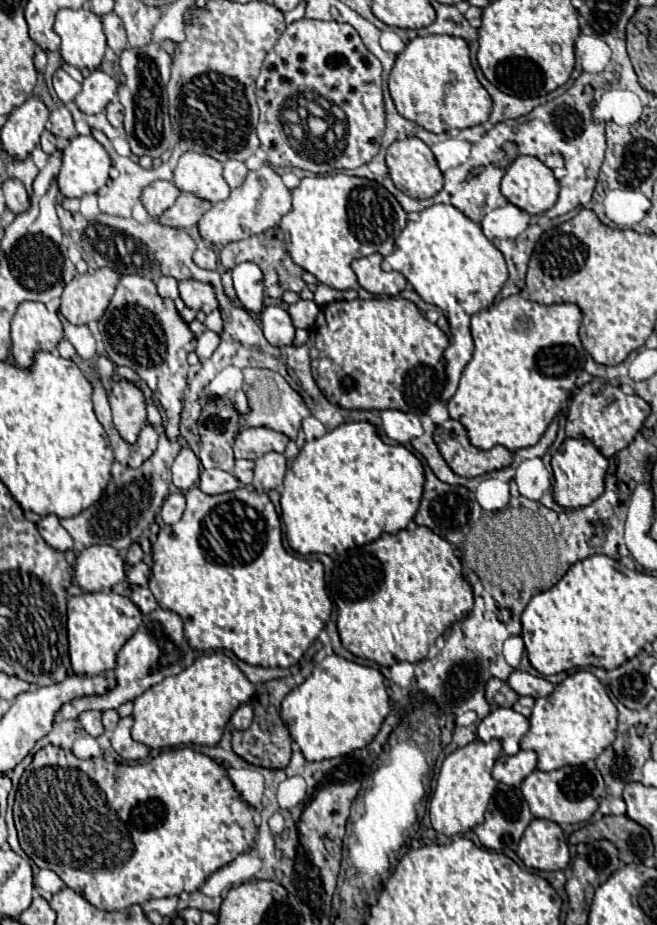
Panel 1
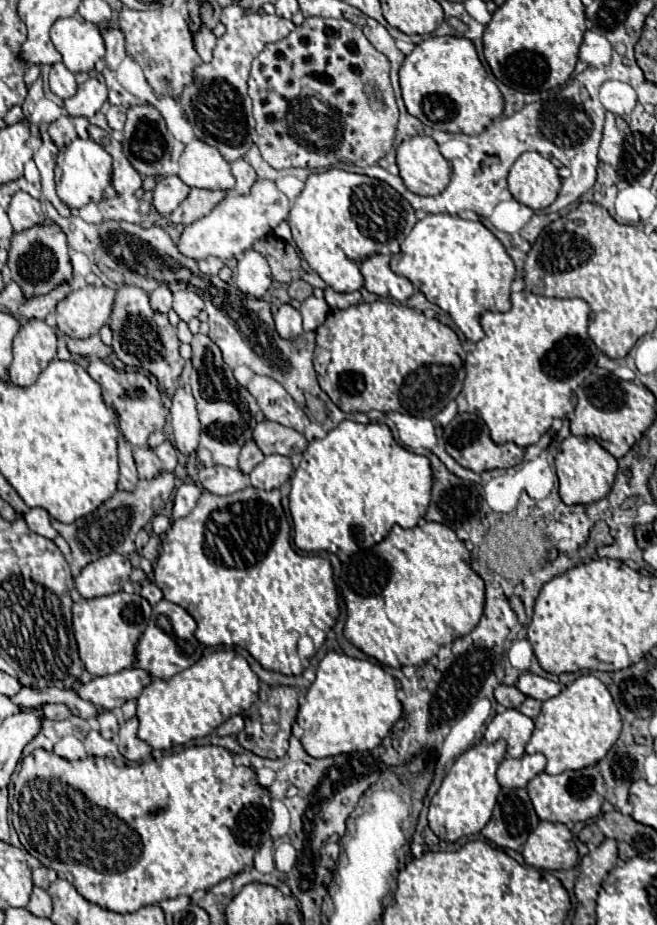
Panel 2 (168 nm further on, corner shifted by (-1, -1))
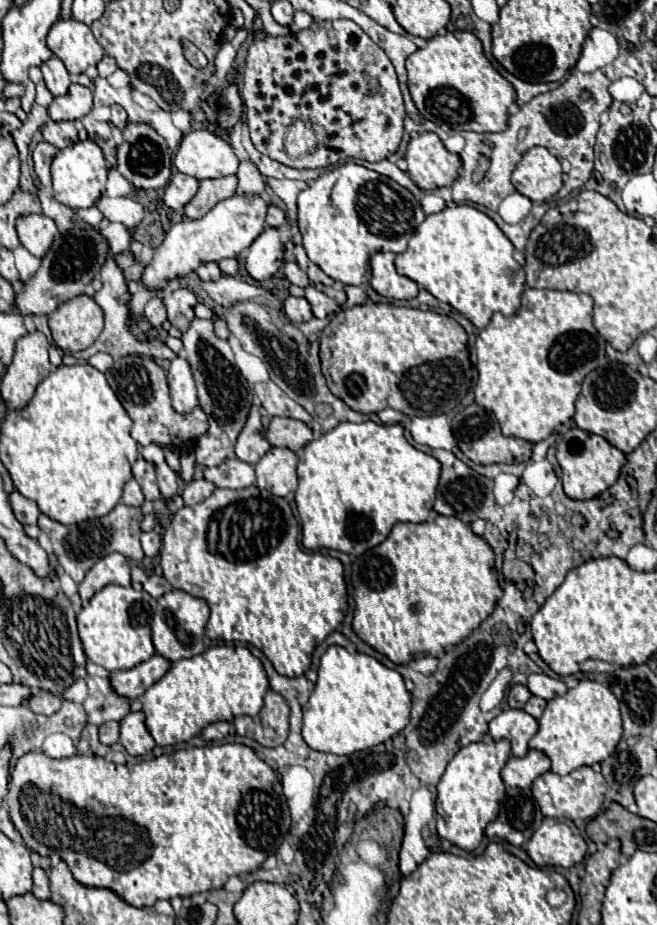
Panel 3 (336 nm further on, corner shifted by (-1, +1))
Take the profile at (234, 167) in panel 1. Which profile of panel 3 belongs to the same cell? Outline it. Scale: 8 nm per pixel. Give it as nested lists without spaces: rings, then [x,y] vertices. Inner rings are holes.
[[[241,161],[239,163],[239,171],[237,171],[237,193],[263,193],[265,191],[265,179],[259,173],[257,165],[253,161]]]

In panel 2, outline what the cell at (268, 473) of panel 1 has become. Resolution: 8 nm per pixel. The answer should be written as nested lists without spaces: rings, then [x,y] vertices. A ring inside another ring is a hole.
[[[267,455],[251,473],[251,485],[255,489],[279,489],[285,481],[289,481],[293,475],[293,463],[285,455]]]

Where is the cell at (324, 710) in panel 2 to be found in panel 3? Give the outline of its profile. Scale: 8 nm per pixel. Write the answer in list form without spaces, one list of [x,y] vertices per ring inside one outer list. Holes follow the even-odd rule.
[[[333,645],[333,647],[329,647],[329,649],[325,651],[325,655],[321,657],[321,665],[319,665],[319,671],[317,671],[315,689],[313,689],[311,697],[309,697],[309,701],[303,705],[303,739],[305,739],[305,743],[307,743],[311,749],[315,749],[315,751],[327,751],[327,753],[335,753],[335,755],[351,755],[351,753],[355,753],[355,751],[363,751],[363,749],[367,749],[367,747],[379,745],[379,743],[387,741],[389,737],[393,737],[395,733],[399,733],[399,731],[409,723],[409,709],[411,709],[411,695],[409,695],[409,691],[405,689],[403,677],[401,677],[397,671],[381,665],[375,657],[369,657],[369,655],[363,655],[363,653],[349,653],[347,649],[343,649],[343,647],[339,647],[339,645]]]

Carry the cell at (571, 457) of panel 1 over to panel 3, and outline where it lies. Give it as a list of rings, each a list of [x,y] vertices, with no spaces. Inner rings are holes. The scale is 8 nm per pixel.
[[[573,427],[563,435],[557,447],[557,461],[563,469],[561,481],[565,493],[571,499],[593,499],[603,491],[607,491],[617,481],[619,471],[625,463],[625,455],[617,447],[607,443],[603,437]]]

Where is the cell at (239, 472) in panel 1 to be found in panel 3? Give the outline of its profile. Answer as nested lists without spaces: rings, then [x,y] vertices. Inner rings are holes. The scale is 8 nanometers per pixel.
[[[251,407],[251,413],[249,413],[249,419],[241,431],[241,435],[237,437],[237,443],[235,443],[235,455],[249,463],[249,465],[255,465],[269,449],[271,445],[267,443],[265,435],[263,435],[263,425],[261,425],[261,415],[257,411],[257,407]]]

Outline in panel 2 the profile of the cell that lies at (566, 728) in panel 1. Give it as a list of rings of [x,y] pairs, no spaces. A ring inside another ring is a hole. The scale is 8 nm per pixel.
[[[581,675],[571,685],[567,685],[557,697],[543,701],[541,713],[535,719],[535,731],[531,735],[531,741],[527,743],[527,753],[543,753],[547,757],[545,771],[549,775],[559,775],[563,771],[573,771],[573,769],[583,769],[583,767],[595,765],[613,747],[619,733],[621,733],[621,715],[613,703],[611,693],[597,677]]]

